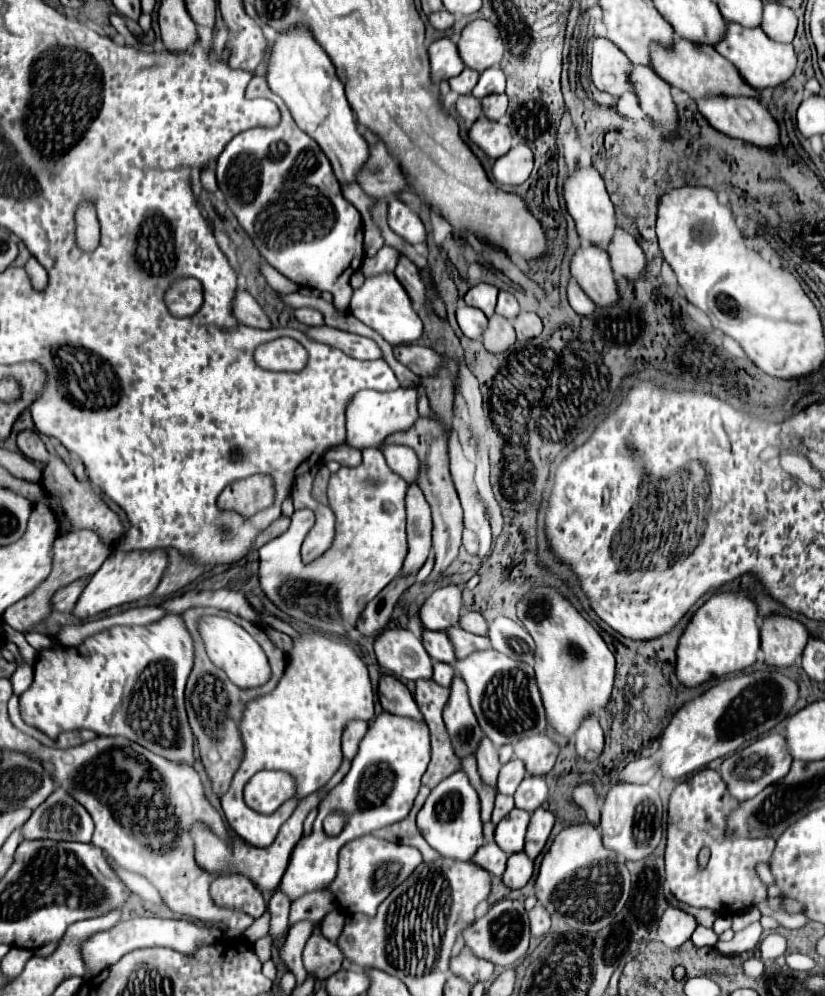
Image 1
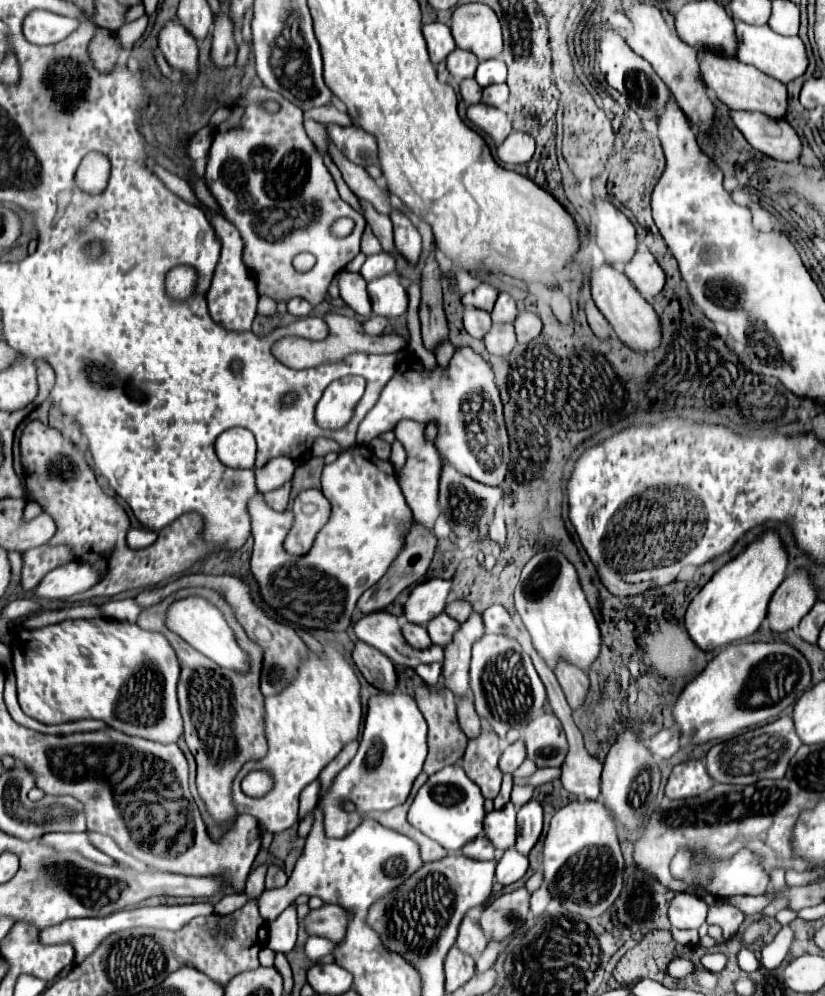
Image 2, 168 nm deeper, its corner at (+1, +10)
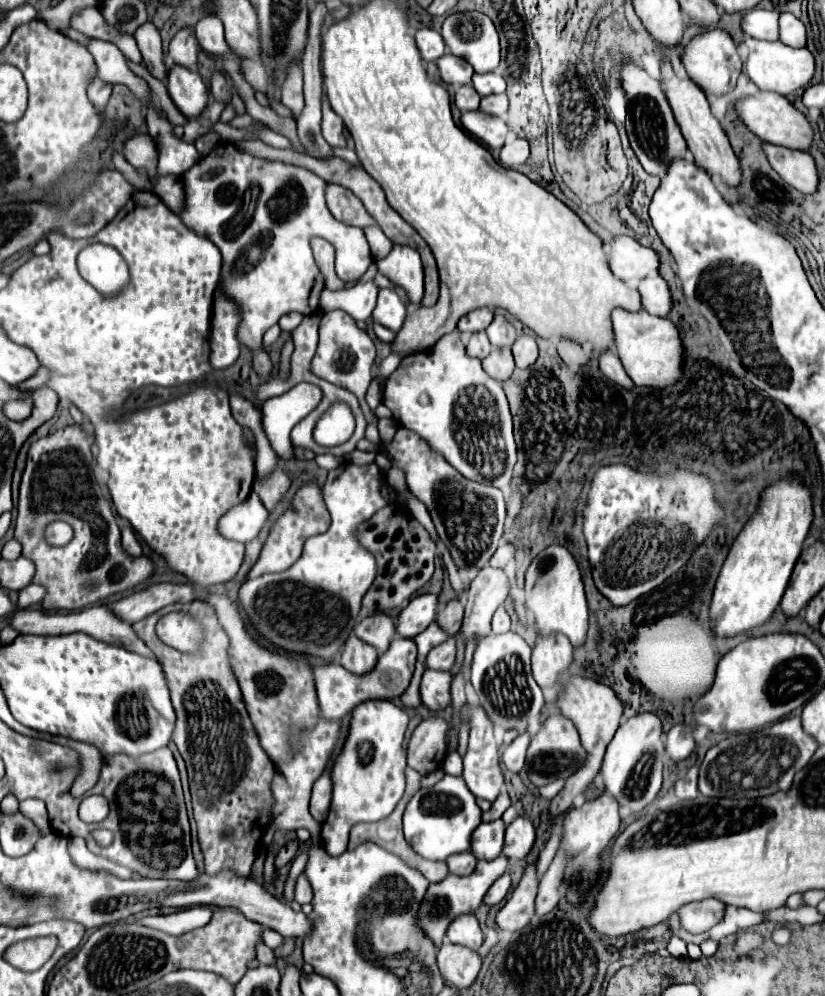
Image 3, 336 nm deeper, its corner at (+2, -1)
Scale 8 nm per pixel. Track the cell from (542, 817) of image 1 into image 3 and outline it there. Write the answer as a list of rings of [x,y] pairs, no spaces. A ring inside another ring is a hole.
[[[516,817],[506,831],[506,843],[504,843],[504,855],[514,863],[524,859],[536,839],[536,829],[528,817]]]

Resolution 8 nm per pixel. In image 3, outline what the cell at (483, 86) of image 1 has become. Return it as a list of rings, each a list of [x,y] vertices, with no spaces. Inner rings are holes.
[[[476,73],[472,77],[472,83],[474,83],[474,89],[486,97],[486,95],[492,95],[492,93],[504,93],[506,91],[506,81],[498,75],[498,73]]]

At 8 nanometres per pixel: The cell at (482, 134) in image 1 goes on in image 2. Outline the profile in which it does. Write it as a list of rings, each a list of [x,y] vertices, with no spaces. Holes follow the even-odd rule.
[[[483,102],[479,104],[473,104],[467,108],[467,118],[479,126],[483,132],[487,132],[495,144],[499,146],[511,132],[511,120],[507,118],[505,112],[501,112],[499,108],[493,108],[493,106],[487,106]]]

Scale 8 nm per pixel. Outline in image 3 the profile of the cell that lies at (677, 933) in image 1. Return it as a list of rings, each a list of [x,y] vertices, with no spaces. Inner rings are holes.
[[[718,899],[698,901],[698,903],[686,903],[678,909],[680,915],[680,927],[688,933],[704,933],[710,927],[714,927],[724,913],[724,903]]]

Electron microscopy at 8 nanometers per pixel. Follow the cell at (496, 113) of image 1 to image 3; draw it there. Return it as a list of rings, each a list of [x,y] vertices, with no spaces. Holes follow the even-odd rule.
[[[502,93],[502,95],[488,95],[482,99],[480,103],[480,111],[488,113],[488,115],[504,115],[508,111],[508,97]]]

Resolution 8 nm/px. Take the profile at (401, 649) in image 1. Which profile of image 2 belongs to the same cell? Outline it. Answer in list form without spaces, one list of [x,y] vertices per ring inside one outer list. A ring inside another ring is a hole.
[[[373,612],[369,616],[363,616],[353,628],[359,640],[375,646],[379,652],[389,656],[395,664],[405,664],[409,668],[415,668],[419,664],[443,662],[445,648],[437,644],[431,644],[431,648],[425,650],[411,648],[401,634],[397,616],[389,612]]]

